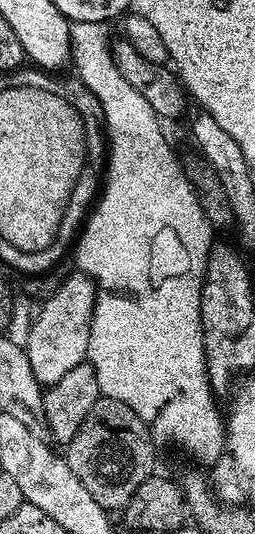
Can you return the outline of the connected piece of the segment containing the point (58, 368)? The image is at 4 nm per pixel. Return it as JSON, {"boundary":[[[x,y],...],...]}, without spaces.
{"boundary":[[[87,275],[75,276],[64,277],[64,285],[39,306],[32,323],[27,345],[28,358],[34,375],[44,387],[58,383],[66,371],[74,371],[74,367],[85,364],[88,355],[96,286]]]}

